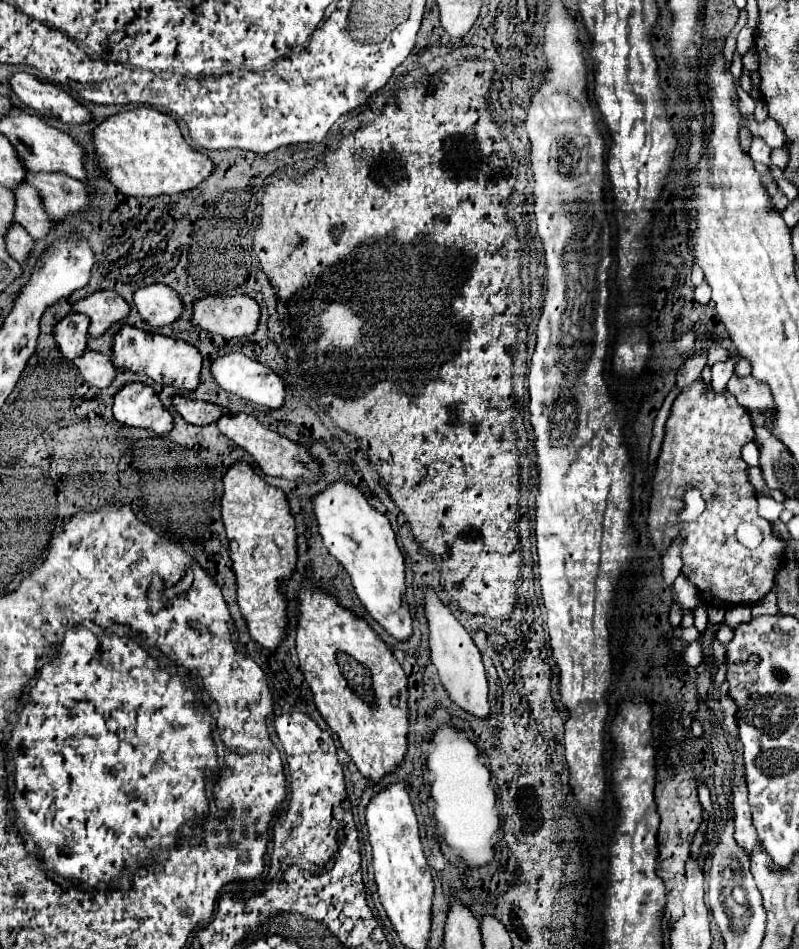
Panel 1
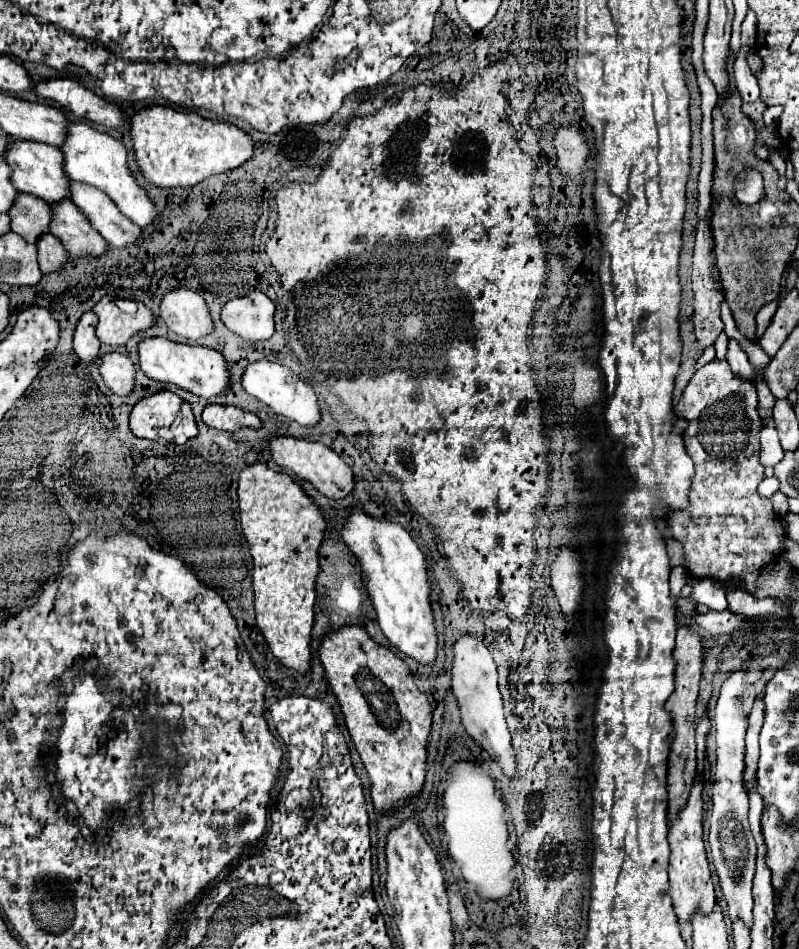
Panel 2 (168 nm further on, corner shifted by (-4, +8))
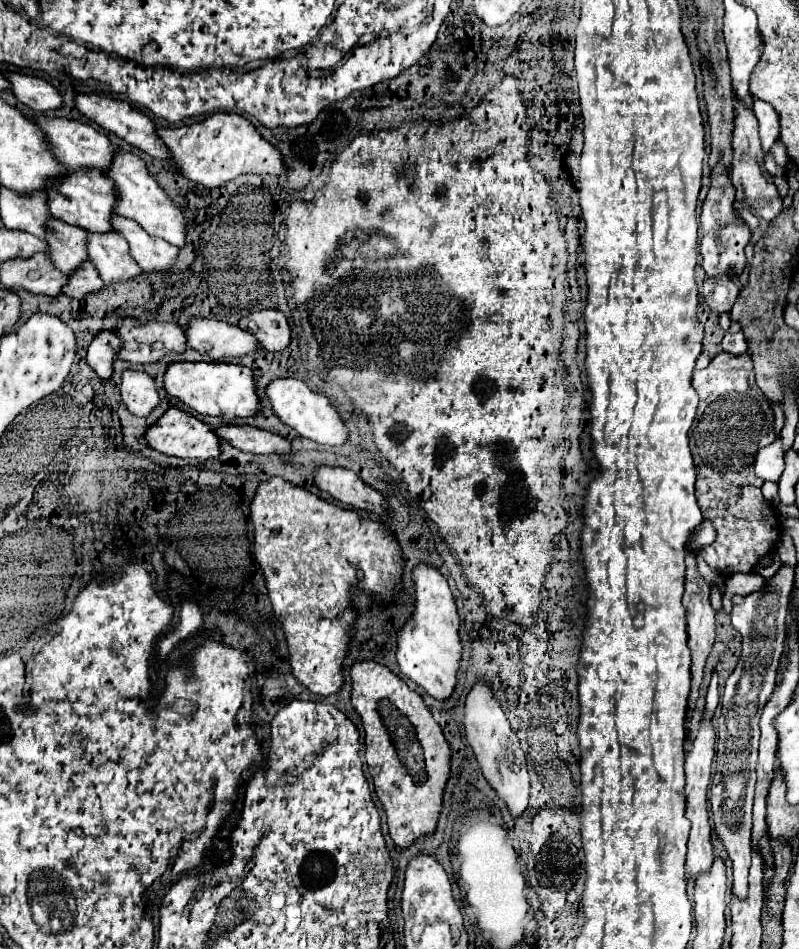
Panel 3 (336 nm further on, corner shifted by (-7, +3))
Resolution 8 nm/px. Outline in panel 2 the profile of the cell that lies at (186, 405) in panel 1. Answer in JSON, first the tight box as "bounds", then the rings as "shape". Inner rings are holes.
{"bounds":[203,404,261,432],"shape":[[[209,404],[203,410],[203,422],[211,428],[223,430],[223,432],[235,432],[239,428],[261,428],[261,420],[235,406],[219,406],[219,404]]]}

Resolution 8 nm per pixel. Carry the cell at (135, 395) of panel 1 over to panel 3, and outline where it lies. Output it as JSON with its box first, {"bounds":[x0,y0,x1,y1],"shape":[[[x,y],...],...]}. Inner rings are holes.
{"bounds":[144,407,220,461],"shape":[[[170,407],[154,425],[150,425],[144,433],[144,439],[152,449],[166,453],[166,455],[180,457],[180,459],[204,461],[204,459],[214,459],[220,453],[220,449],[218,449],[220,441],[218,441],[216,433],[208,425],[198,421],[194,415],[190,415],[178,407]]]}

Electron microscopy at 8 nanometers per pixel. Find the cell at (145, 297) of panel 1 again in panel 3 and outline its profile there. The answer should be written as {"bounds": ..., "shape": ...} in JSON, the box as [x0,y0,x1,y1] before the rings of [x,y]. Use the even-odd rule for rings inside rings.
{"bounds":[184,315,260,359],"shape":[[[196,315],[188,317],[184,331],[186,331],[188,347],[206,353],[212,359],[240,357],[260,347],[256,345],[256,339],[248,331],[242,331],[236,325],[216,319],[206,319]]]}

